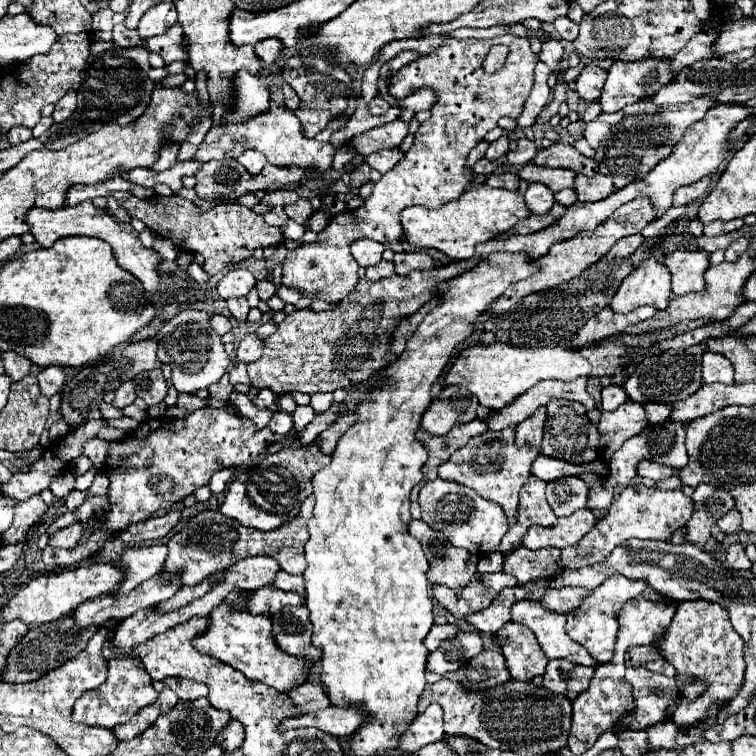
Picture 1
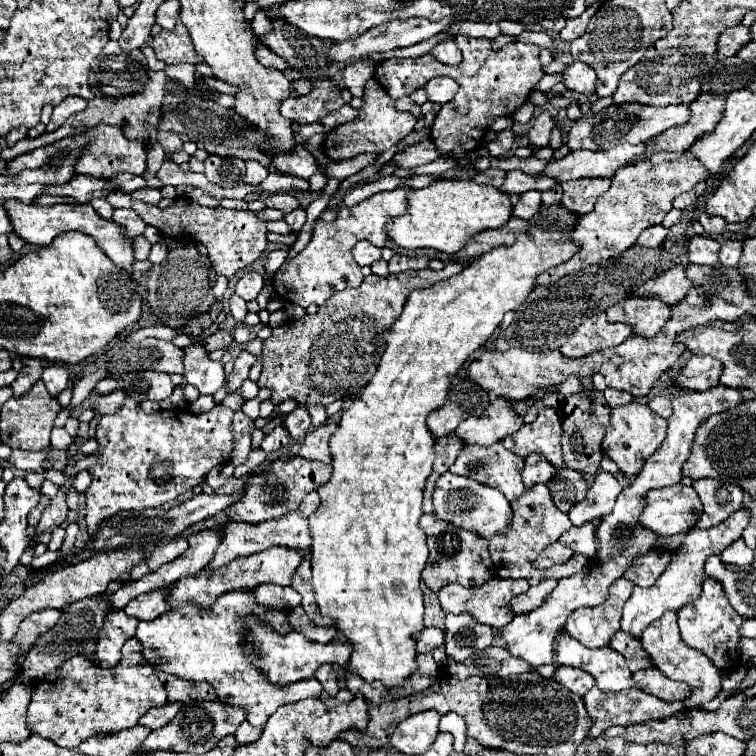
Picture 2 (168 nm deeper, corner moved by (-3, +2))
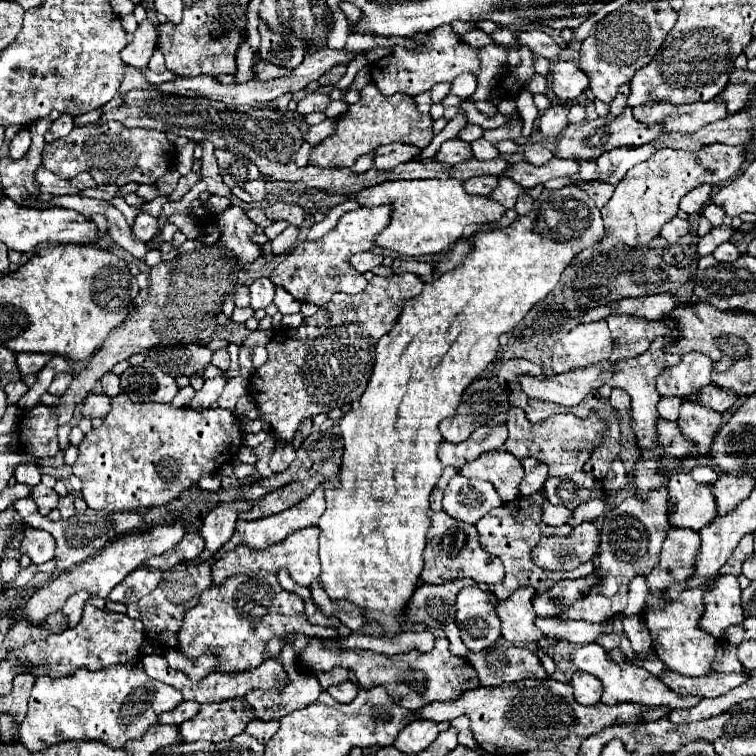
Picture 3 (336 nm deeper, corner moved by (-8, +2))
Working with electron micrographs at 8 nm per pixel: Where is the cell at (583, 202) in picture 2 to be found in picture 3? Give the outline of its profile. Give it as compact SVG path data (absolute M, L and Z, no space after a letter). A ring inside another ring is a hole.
M592 182L592 184L578 184L584 192L588 192L588 196L596 202L598 208L602 208L610 198L612 198L612 192L614 192L614 186L612 184L604 184L604 182Z

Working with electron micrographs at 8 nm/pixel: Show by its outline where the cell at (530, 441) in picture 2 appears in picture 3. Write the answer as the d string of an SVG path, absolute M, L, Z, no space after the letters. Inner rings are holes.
M512 408L508 412L508 440L504 444L504 450L514 454L516 458L532 456L548 466L550 476L568 476L572 472L582 470L582 466L588 462L588 456L592 456L592 450L600 446L600 438L604 436L604 430L608 428L608 422L600 418L598 414L588 414L588 418L576 418L574 414L552 414L550 418L534 424L528 420L522 408Z

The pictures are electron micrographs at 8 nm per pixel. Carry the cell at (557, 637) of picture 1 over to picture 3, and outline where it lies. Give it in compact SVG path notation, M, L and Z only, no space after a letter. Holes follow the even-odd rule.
M596 642L576 648L570 658L572 658L572 664L576 664L580 670L590 672L602 680L602 684L604 684L602 702L604 704L620 704L620 702L636 702L636 704L644 704L644 706L662 706L664 704L664 706L672 706L672 710L674 710L674 708L692 708L692 706L696 706L696 702L702 700L696 696L684 698L680 694L672 694L672 690L668 690L668 686L664 686L664 682L660 682L648 670L644 670L632 662L622 662L622 664L612 662L606 656L604 648Z

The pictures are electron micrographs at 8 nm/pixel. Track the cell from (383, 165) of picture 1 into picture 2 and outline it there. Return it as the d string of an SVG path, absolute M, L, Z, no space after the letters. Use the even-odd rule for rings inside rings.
M427 138L427 140L421 140L417 144L413 144L413 146L407 146L401 152L393 154L391 164L397 166L397 168L417 168L421 164L433 162L435 158L439 158L439 152L437 152L435 144Z

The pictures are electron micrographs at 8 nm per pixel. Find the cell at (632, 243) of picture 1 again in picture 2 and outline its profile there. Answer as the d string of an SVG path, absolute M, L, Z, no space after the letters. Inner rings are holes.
M651 226L647 230L643 230L643 234L637 238L637 246L645 246L645 248L659 248L661 242L665 240L667 230L663 226Z

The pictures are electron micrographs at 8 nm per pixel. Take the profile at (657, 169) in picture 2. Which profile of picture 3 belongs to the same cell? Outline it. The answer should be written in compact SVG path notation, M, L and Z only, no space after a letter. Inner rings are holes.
M712 144L704 146L696 152L684 152L684 150L670 150L662 148L652 158L648 158L642 164L636 164L632 170L626 172L626 176L618 182L614 196L610 202L602 208L602 220L606 228L606 236L600 240L596 248L586 248L582 254L578 254L572 262L572 266L582 266L590 256L600 254L616 244L626 246L638 246L648 244L652 238L656 238L666 222L670 222L676 212L678 204L684 194L690 190L706 184L722 184L728 178L732 178L742 162L746 160L746 148L744 146L724 146L724 144Z

